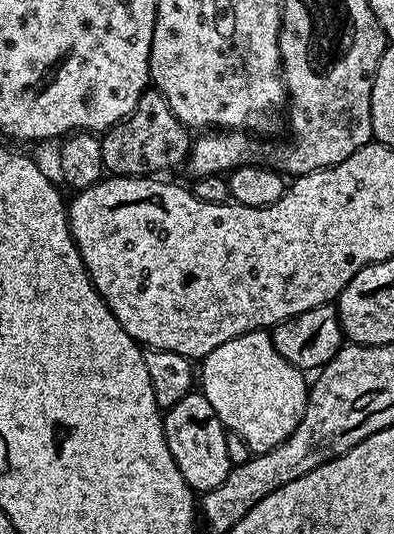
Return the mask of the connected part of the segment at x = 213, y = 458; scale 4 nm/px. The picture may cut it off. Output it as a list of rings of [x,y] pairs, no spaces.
[[[199,391],[187,393],[185,399],[173,403],[173,407],[163,413],[163,434],[169,443],[169,451],[181,475],[185,475],[185,483],[189,483],[196,494],[208,493],[213,491],[213,487],[221,487],[221,483],[225,483],[225,475],[229,475],[232,466],[225,447],[227,433],[221,419],[217,419],[217,411],[213,411],[213,403],[209,403],[209,399],[205,399]]]

